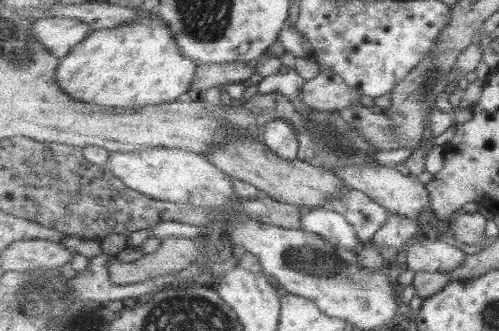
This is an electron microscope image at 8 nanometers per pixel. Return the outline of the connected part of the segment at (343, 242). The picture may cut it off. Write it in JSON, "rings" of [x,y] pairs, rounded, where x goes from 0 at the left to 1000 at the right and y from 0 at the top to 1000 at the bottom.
{"rings":[[[655,625],[605,628],[607,689],[643,707],[681,749],[721,758],[729,734],[721,725],[709,680],[683,640]]]}

